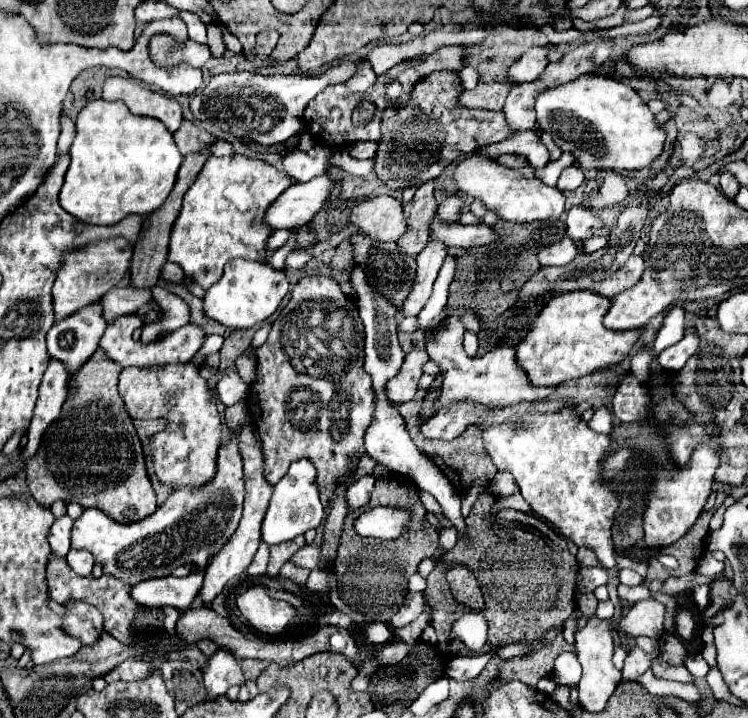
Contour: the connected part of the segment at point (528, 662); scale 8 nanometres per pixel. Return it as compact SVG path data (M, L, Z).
M559 633L555 643L551 647L545 649L533 649L531 653L523 655L523 657L513 657L509 661L505 661L499 669L499 679L501 681L521 681L529 687L535 689L537 681L545 675L551 673L553 669L553 659L561 653L561 651L575 651L573 645L569 645L563 635Z

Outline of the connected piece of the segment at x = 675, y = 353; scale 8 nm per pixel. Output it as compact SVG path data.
M689 331L679 343L667 347L661 355L659 355L659 363L661 367L665 369L671 369L671 371L679 371L687 361L689 357L699 349L699 335L695 331Z

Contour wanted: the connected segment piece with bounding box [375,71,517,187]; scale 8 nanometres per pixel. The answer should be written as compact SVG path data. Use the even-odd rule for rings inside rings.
M455 71L431 73L415 85L407 105L393 105L383 111L383 135L375 159L375 173L383 183L401 181L405 187L421 185L437 177L437 165L447 165L475 153L481 145L517 135L511 125L507 125L503 111L467 109L459 105L457 95L461 91L459 75Z

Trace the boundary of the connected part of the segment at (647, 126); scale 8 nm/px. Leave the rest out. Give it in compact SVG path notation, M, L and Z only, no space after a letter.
M587 73L581 75L569 83L543 89L539 91L535 103L535 113L537 113L537 127L545 133L551 133L553 141L561 151L571 151L577 157L579 167L583 169L641 169L647 167L653 159L659 157L663 143L665 143L665 133L663 129L655 123L655 115L649 111L645 101L639 97L637 91L633 91L627 83L617 81L607 75L597 75L597 73Z

